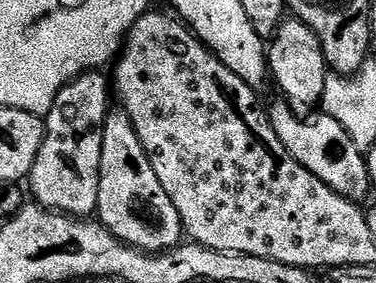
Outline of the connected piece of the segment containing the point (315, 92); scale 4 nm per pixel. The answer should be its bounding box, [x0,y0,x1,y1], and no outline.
[268,20,328,118]

